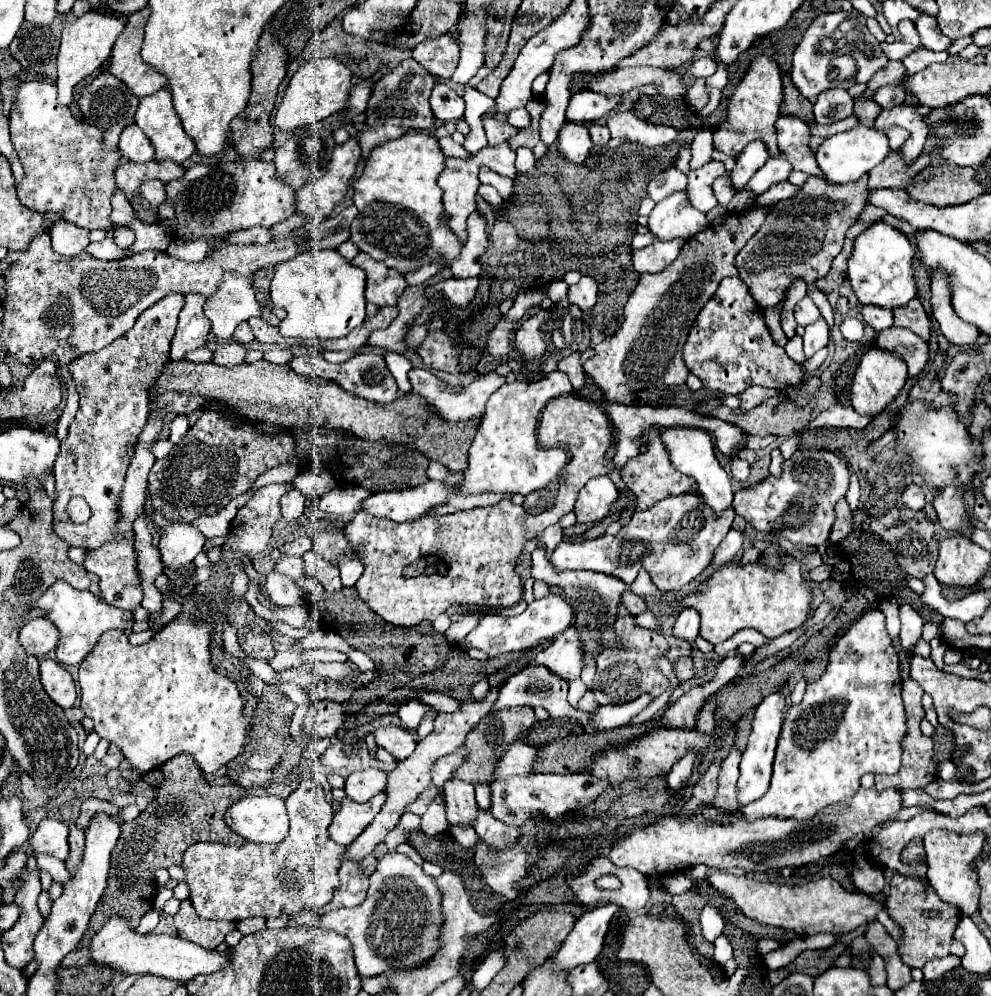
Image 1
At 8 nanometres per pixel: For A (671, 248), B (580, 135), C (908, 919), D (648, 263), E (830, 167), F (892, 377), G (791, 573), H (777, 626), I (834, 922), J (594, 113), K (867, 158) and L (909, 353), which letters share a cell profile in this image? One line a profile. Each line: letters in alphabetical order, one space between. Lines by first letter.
A D
B
C
E K
F
G H
I
J
L

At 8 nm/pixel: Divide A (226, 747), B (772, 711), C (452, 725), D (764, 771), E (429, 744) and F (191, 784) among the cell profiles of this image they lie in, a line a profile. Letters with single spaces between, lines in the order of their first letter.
A
B D
C E
F

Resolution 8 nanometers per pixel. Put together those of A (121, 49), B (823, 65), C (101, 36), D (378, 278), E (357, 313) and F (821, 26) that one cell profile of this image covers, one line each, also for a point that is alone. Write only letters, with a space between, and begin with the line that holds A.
A
B F
C
D
E

